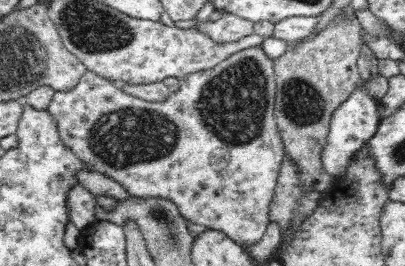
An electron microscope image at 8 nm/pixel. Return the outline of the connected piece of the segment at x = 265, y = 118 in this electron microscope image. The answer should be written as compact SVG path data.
M249 47L243 51L231 54L227 59L221 61L208 69L207 71L199 71L197 73L187 75L181 80L180 88L176 92L171 93L171 97L167 101L159 101L151 103L144 99L127 94L119 84L95 75L92 71L87 71L81 81L77 83L77 87L73 91L57 91L54 93L53 99L49 102L46 109L51 116L51 120L57 123L56 134L59 141L75 154L87 170L106 175L116 181L128 195L135 197L163 197L169 198L177 204L181 214L185 216L191 223L197 225L206 225L210 229L223 232L237 243L243 244L255 243L259 241L267 226L268 207L271 201L276 181L279 177L280 165L284 154L284 144L274 116L274 99L276 96L276 79L274 74L273 59L269 59L260 47Z

